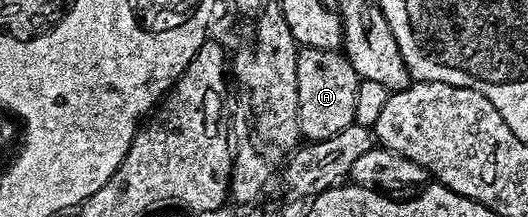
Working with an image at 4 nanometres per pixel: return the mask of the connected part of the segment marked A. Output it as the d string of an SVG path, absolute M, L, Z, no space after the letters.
M305 46L296 55L296 75L300 132L309 143L337 136L355 123L354 104L358 104L358 88L362 79L343 53Z

